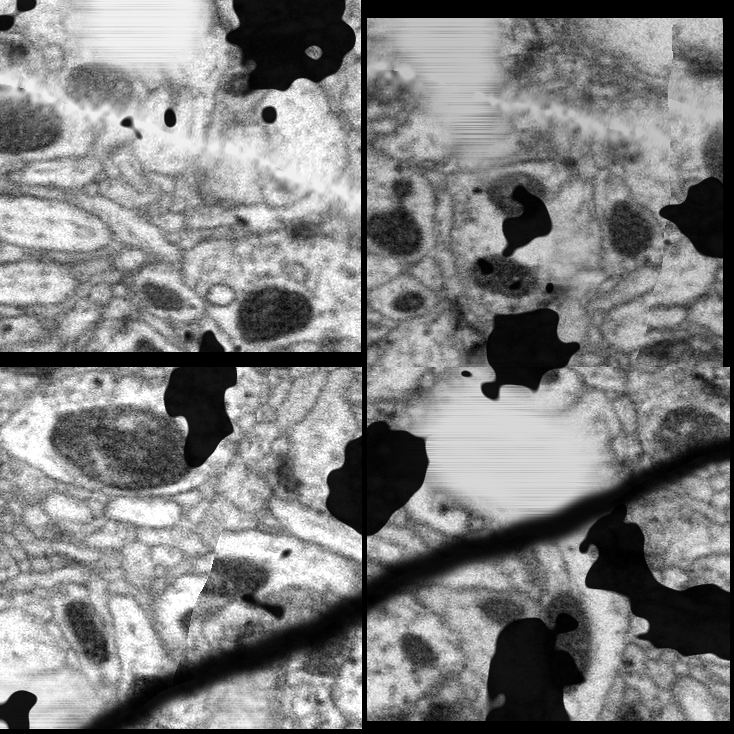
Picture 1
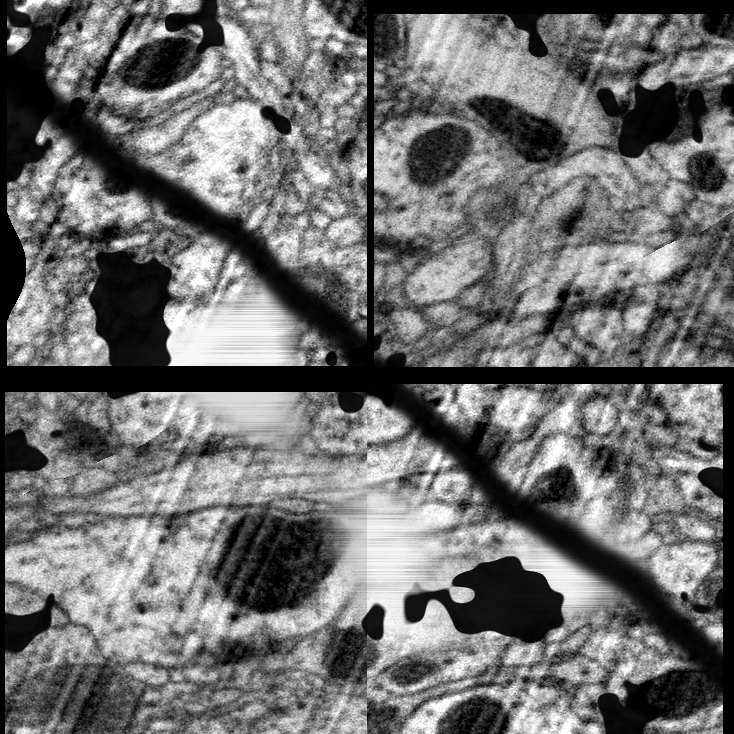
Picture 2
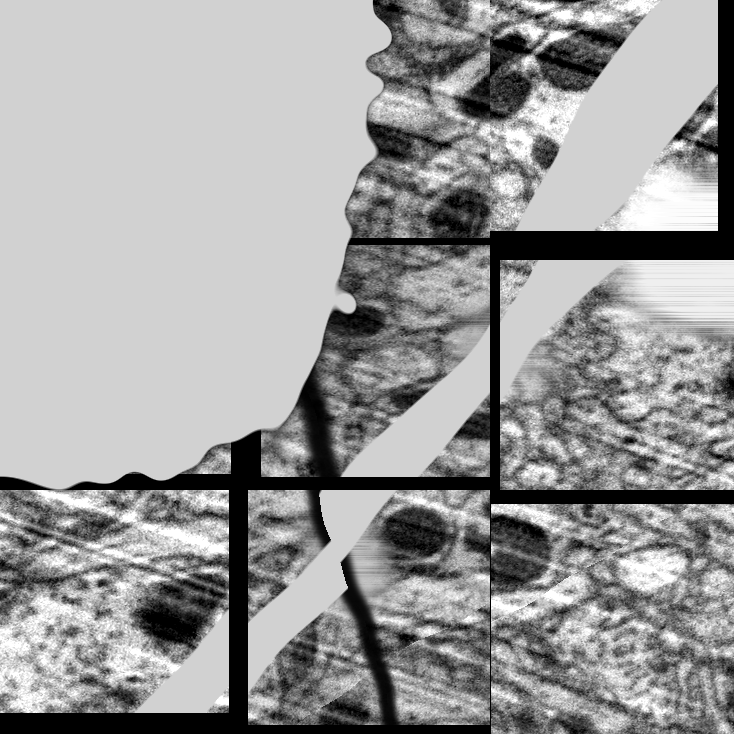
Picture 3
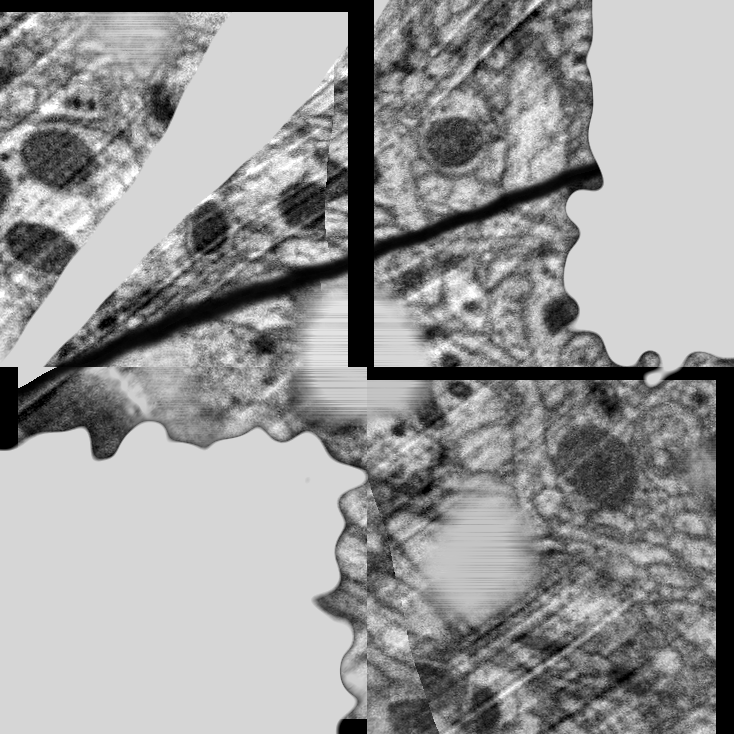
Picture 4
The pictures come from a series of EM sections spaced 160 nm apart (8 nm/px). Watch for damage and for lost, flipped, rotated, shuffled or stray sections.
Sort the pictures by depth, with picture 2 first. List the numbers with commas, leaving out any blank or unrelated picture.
2, 3, 1, 4

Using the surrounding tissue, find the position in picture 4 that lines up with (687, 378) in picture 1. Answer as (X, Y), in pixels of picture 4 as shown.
(585, 387)

